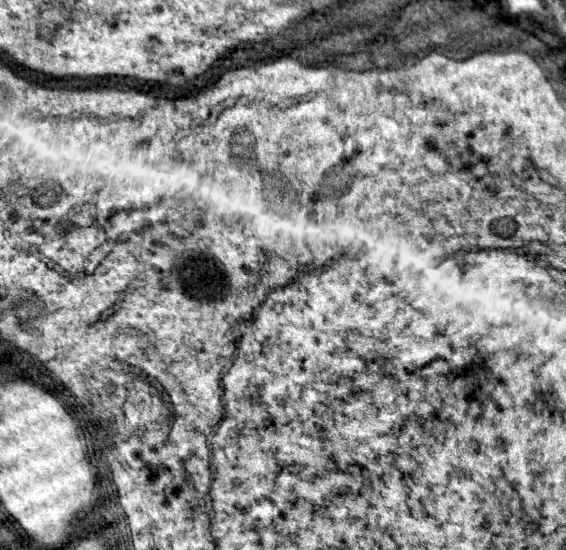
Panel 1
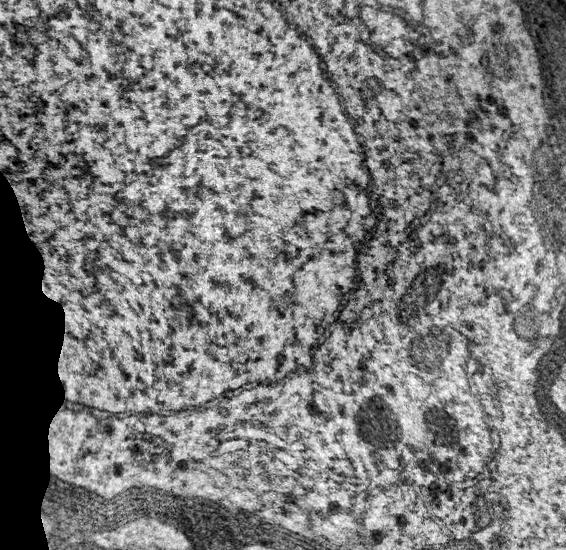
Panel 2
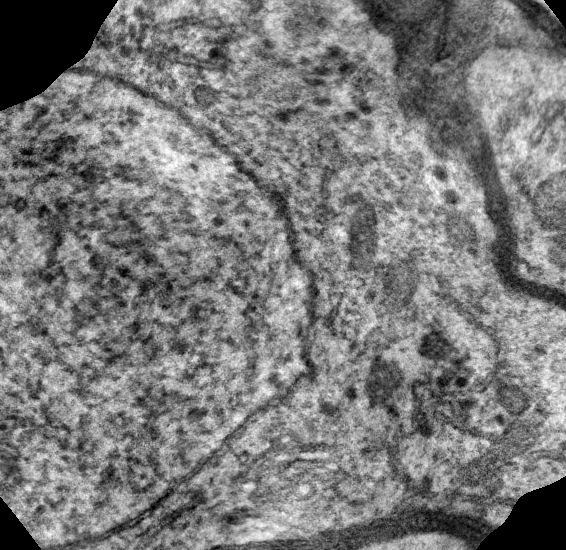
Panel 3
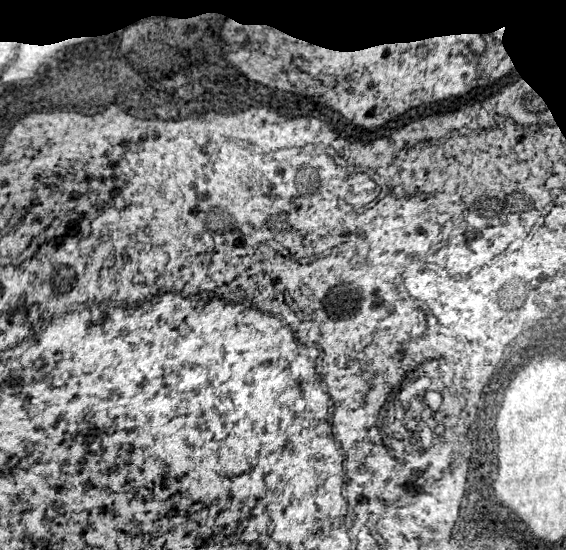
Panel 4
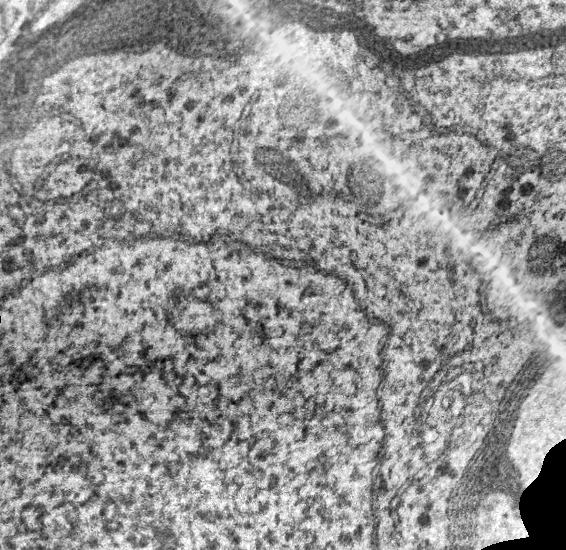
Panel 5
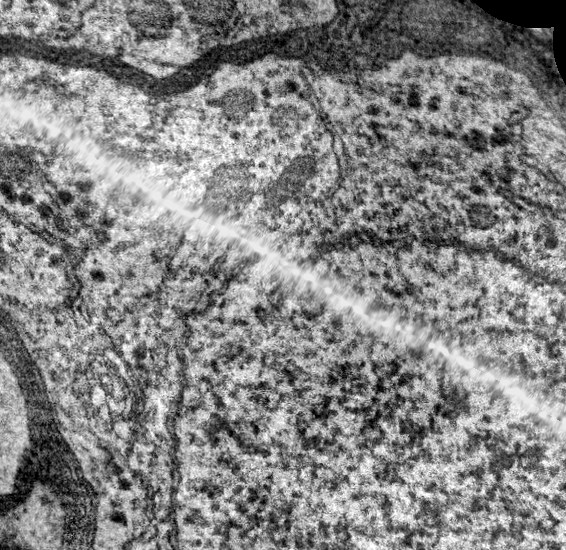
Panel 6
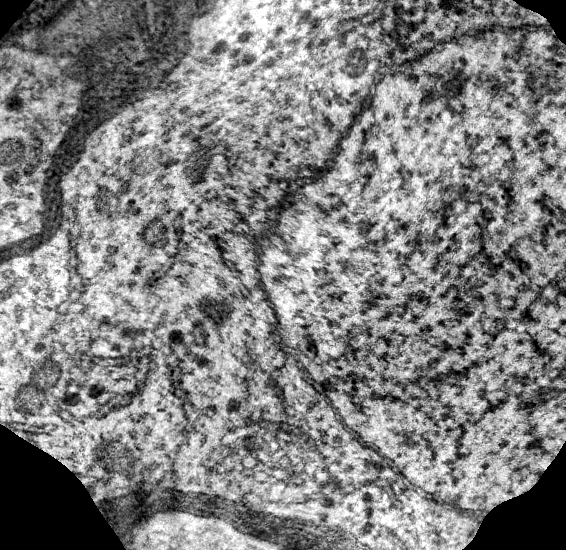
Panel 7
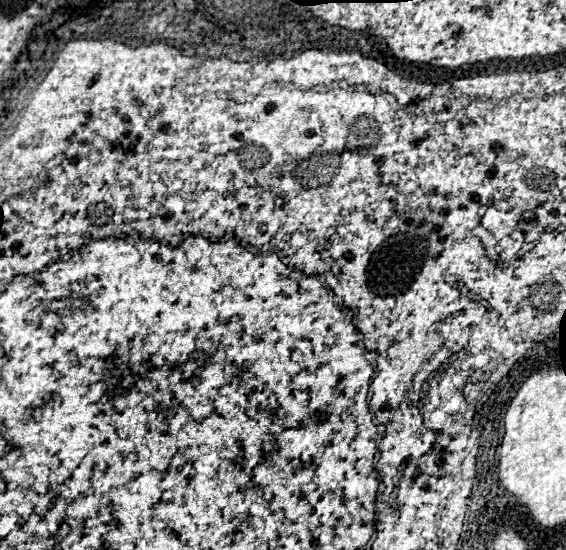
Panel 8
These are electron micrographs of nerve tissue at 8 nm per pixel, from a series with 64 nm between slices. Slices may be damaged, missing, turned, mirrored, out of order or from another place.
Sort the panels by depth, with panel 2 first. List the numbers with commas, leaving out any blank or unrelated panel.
2, 3, 6, 5, 7, 4, 1, 8

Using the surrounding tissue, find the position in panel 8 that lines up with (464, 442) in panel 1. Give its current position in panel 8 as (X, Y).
(129, 429)

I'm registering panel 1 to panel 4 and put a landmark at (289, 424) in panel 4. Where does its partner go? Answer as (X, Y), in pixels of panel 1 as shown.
(265, 402)

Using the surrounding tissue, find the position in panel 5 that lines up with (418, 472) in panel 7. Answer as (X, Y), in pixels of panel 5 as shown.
(359, 532)

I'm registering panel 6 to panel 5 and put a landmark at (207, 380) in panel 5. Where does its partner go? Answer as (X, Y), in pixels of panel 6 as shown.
(373, 366)

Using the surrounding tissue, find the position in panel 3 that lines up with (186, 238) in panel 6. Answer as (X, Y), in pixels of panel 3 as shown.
(370, 328)

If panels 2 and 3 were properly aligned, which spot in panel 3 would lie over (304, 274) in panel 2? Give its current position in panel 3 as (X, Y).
(261, 297)

